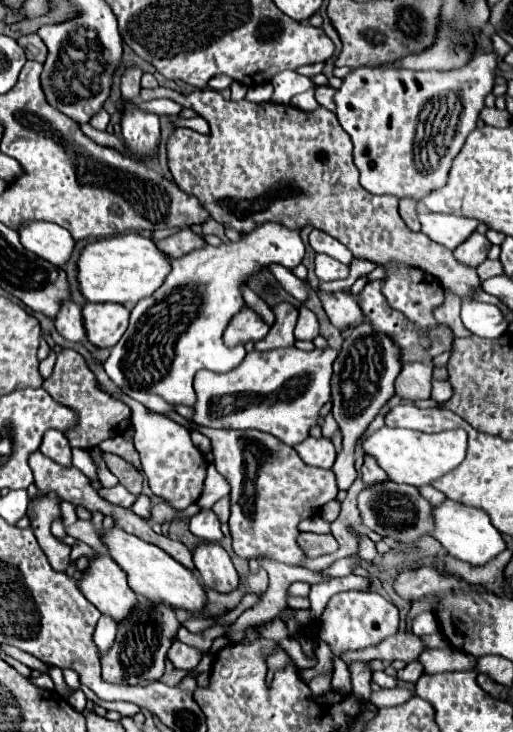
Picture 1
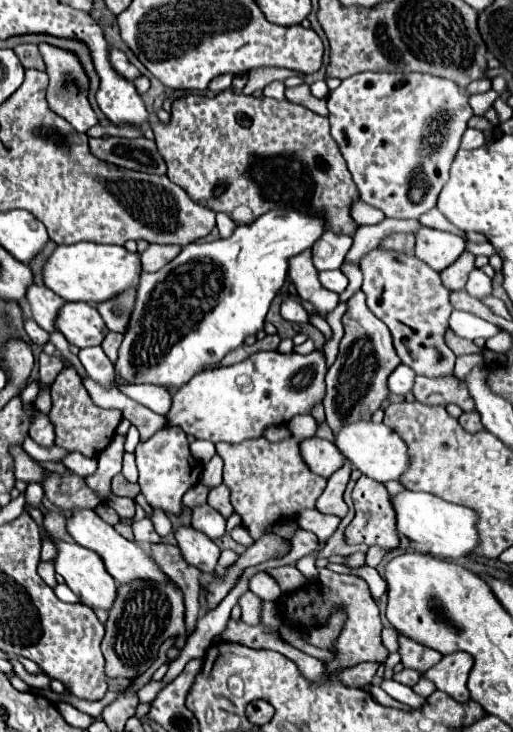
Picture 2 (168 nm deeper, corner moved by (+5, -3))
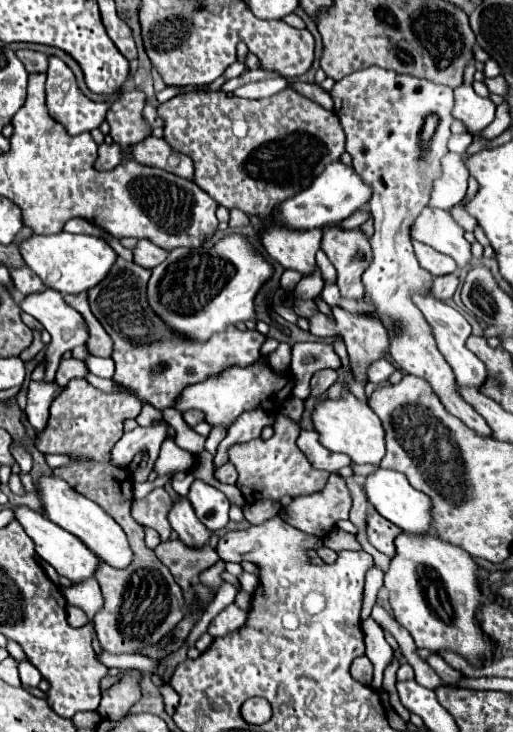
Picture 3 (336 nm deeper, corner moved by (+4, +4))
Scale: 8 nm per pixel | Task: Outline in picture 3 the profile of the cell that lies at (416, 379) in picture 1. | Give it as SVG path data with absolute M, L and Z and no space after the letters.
M376 360L370 368L368 368L368 380L374 384L382 384L386 382L392 374L396 372L396 366L388 360Z

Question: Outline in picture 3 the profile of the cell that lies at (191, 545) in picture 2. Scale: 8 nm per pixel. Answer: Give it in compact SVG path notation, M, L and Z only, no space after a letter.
M180 498L174 502L170 514L168 514L172 530L178 534L178 538L190 546L190 548L202 548L210 540L210 530L196 518L192 504L186 498Z

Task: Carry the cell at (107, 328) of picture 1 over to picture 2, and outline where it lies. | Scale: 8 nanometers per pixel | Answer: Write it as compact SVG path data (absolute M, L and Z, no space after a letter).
M65 303L55 317L55 329L79 349L101 345L107 333L101 315L87 303Z

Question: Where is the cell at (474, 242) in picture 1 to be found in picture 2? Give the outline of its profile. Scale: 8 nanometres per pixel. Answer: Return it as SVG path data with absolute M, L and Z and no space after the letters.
M463 253L449 269L441 271L441 283L445 285L445 289L449 289L451 293L453 293L453 291L461 291L461 289L465 287L467 273L475 267L473 261L475 261L475 255Z

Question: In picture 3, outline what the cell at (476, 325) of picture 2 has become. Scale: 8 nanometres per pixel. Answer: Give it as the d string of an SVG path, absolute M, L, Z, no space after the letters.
M414 296L414 302L416 302L418 308L422 310L424 318L430 322L430 326L432 326L432 330L434 330L434 336L436 336L438 350L442 352L442 356L444 356L444 358L448 360L448 364L452 366L458 384L460 384L460 386L474 388L474 390L482 390L482 386L486 384L486 364L466 348L466 338L468 338L470 332L472 332L472 326L470 326L470 322L466 320L466 316L464 316L460 310L448 306L448 304L442 302L442 300L424 298L424 296Z

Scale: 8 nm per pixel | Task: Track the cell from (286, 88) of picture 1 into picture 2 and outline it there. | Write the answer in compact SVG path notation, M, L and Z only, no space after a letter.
M273 81L273 83L269 83L269 85L263 89L263 95L265 95L265 97L271 97L271 99L283 101L283 99L285 99L283 91L285 91L285 85L283 85L281 81Z

